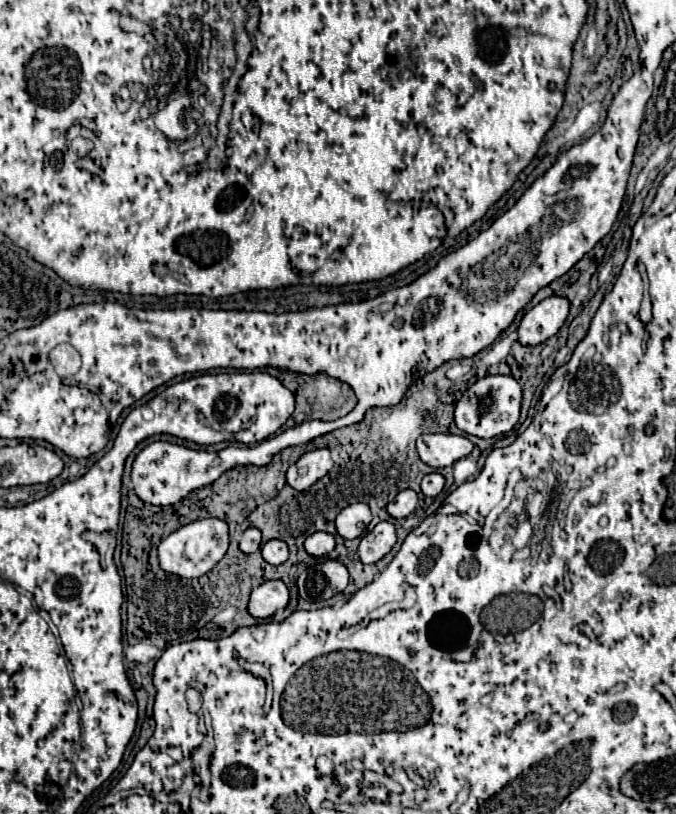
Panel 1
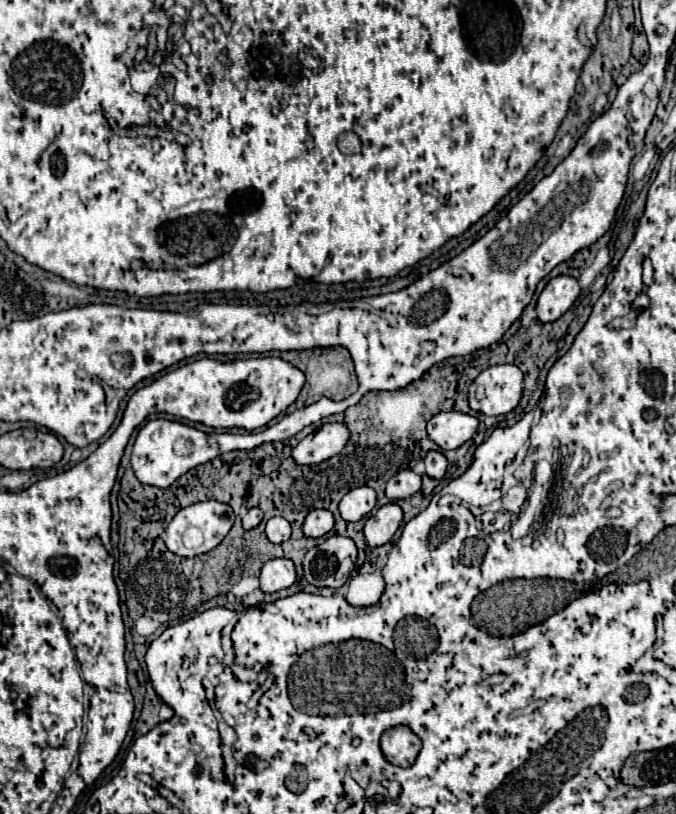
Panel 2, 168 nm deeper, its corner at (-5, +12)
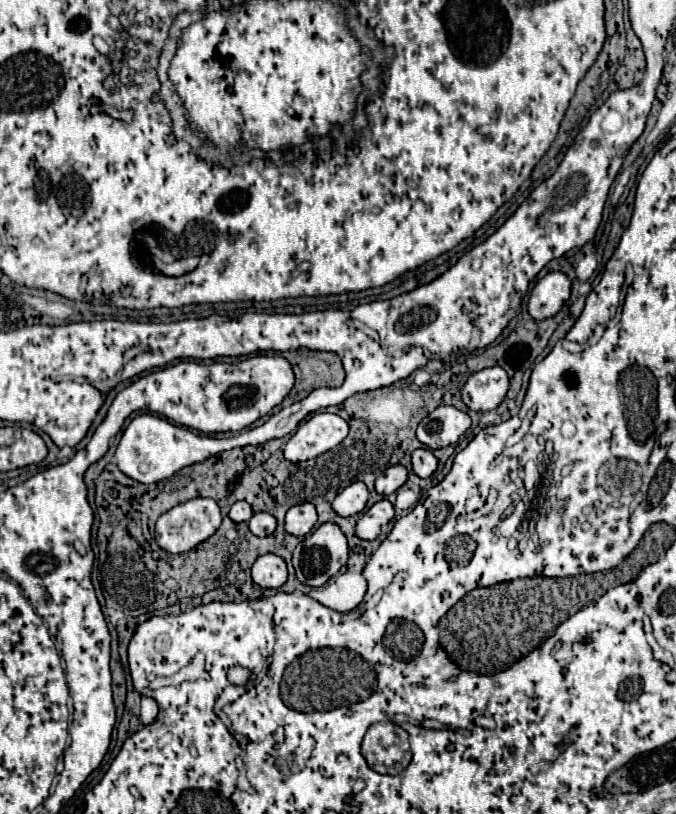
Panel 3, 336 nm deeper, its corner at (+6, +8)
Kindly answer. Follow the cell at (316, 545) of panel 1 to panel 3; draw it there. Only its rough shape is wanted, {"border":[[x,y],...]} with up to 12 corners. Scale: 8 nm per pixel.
{"border":[[312,503],[296,505],[286,513],[286,531],[308,535],[318,515]]}

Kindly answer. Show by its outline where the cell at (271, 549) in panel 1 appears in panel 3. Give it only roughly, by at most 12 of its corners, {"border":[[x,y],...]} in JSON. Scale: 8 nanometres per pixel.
{"border":[[254,513],[248,527],[256,537],[276,531],[270,513]]}

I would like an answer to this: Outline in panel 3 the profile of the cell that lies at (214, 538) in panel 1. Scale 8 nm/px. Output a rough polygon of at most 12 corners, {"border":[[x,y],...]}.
{"border":[[196,497],[156,521],[166,553],[198,547],[222,523],[214,499]]}

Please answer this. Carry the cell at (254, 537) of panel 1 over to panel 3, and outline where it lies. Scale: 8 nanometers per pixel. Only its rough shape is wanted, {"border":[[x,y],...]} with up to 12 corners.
{"border":[[246,501],[230,507],[228,517],[234,523],[244,523],[252,517]]}

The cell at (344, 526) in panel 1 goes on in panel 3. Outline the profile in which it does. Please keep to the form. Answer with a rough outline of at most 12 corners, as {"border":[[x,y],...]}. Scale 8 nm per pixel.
{"border":[[352,483],[332,501],[340,517],[364,511],[368,489]]}

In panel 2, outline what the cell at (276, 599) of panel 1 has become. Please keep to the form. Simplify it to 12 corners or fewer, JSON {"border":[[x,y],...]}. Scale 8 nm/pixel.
{"border":[[287,557],[265,561],[261,591],[275,593],[295,583]]}

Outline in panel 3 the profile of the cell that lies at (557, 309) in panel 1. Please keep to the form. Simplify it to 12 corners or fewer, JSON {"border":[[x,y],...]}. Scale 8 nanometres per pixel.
{"border":[[552,271],[534,285],[528,313],[554,317],[568,297],[570,279]]}

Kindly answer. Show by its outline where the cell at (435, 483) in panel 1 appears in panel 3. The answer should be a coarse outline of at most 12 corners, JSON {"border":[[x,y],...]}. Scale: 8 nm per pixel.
{"border":[[430,449],[412,453],[412,469],[428,479],[438,467]]}

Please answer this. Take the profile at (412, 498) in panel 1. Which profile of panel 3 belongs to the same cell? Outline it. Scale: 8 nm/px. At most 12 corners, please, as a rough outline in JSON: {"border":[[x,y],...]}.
{"border":[[402,465],[388,467],[376,479],[376,491],[384,497],[406,483]]}

